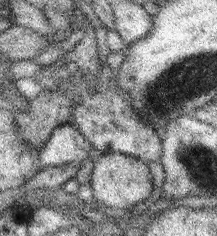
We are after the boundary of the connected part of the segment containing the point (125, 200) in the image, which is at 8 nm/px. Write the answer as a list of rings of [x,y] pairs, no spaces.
[[[104,153],[94,161],[90,184],[97,204],[108,208],[108,212],[131,214],[138,202],[144,202],[153,191],[149,165],[133,156],[121,153]]]

